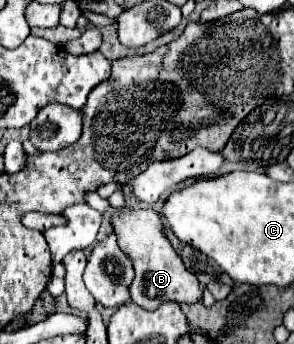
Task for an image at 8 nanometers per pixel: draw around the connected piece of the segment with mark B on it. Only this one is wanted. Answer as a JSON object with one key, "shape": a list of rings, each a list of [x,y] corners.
{"shape":[[[126,209],[110,217],[110,225],[120,249],[130,257],[136,271],[130,283],[130,297],[136,305],[144,309],[156,309],[164,301],[196,303],[202,299],[198,279],[184,267],[180,255],[174,251],[170,239],[164,235],[164,223],[160,213],[156,213],[154,209]]]}

